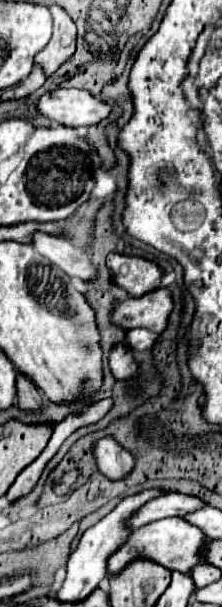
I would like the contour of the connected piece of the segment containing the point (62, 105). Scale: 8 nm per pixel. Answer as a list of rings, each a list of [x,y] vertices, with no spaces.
[[[61,88],[39,100],[39,112],[63,126],[95,126],[111,114],[111,106],[87,90]]]

